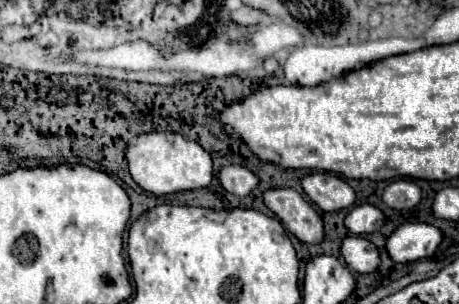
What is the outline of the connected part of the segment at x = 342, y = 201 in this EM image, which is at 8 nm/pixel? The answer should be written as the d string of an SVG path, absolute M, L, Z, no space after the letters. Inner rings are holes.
M312 172L312 174L304 176L302 190L324 212L348 208L356 200L352 186L344 178L330 174L330 172Z

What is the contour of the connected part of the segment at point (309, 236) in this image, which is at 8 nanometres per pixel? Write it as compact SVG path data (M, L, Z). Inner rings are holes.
M272 188L262 192L262 202L272 210L280 222L302 242L314 244L324 236L322 218L316 210L292 188Z

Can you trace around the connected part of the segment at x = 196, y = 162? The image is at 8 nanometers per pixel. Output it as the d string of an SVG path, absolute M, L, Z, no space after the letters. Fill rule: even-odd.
M176 132L140 134L132 144L126 144L126 162L134 182L156 196L204 188L212 182L214 176L210 154L196 140L188 140Z

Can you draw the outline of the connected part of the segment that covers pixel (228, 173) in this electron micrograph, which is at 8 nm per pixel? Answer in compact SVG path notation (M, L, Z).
M222 166L218 172L218 180L224 190L234 196L248 196L250 190L258 184L258 178L246 166Z

